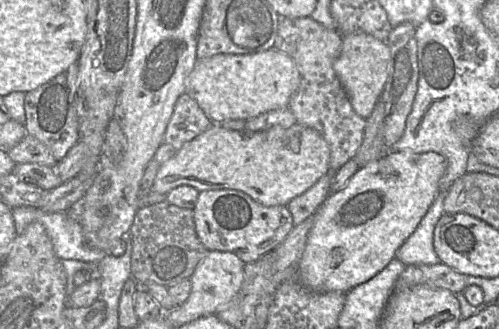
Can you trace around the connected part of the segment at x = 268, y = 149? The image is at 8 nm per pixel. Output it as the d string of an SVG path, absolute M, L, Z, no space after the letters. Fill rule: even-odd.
M298 122L289 128L273 126L258 132L229 130L213 123L205 132L185 143L172 158L160 164L151 190L167 195L181 185L192 186L199 192L233 189L246 193L266 207L287 206L292 199L305 193L329 172L329 163L330 148L325 139L315 129Z

